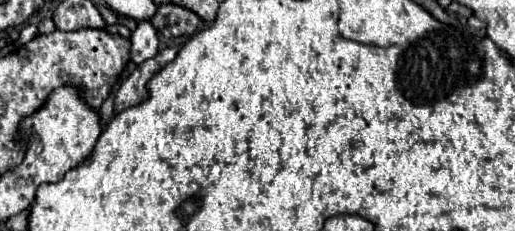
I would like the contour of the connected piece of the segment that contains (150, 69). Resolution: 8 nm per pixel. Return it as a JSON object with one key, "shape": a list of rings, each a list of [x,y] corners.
{"shape":[[[166,48],[166,50],[160,50],[154,58],[146,60],[144,64],[140,64],[140,66],[122,82],[122,86],[118,88],[116,100],[114,100],[114,112],[120,114],[120,112],[126,110],[126,108],[132,108],[132,106],[142,104],[142,102],[148,98],[148,90],[146,90],[148,80],[150,80],[158,70],[162,70],[162,66],[166,66],[168,62],[172,62],[174,56],[176,56],[176,50],[174,50],[174,48]]]}

